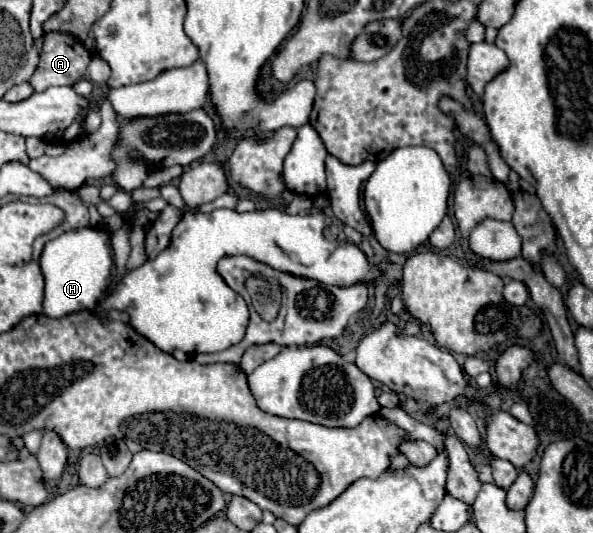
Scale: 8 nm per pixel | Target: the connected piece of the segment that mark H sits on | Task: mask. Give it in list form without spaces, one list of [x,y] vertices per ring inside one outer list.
[[[84,227],[80,231],[64,231],[50,239],[38,259],[44,275],[44,315],[60,317],[72,311],[94,309],[106,295],[112,283],[112,245],[104,227]]]

